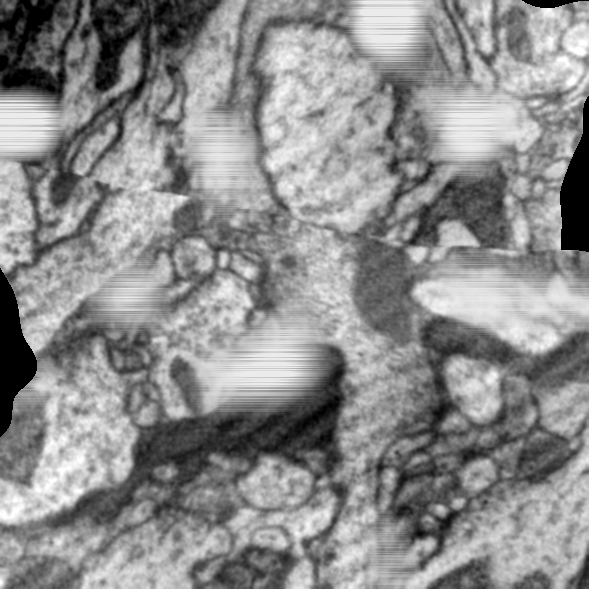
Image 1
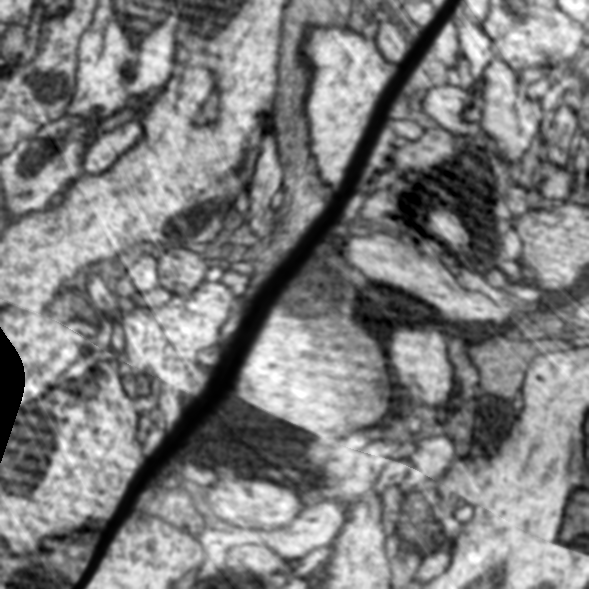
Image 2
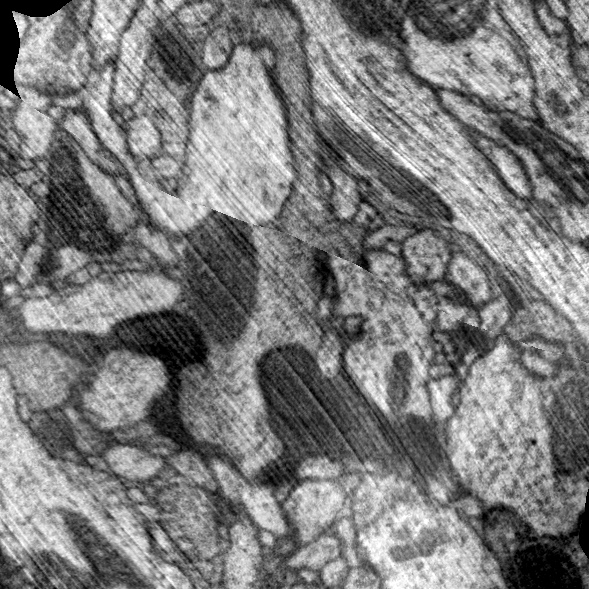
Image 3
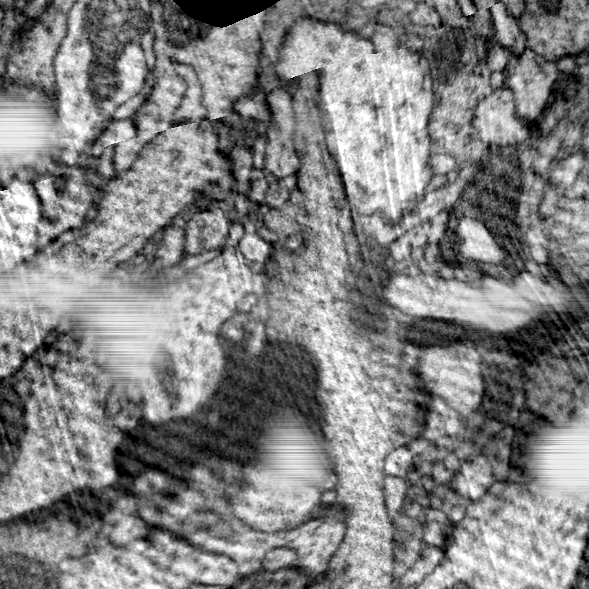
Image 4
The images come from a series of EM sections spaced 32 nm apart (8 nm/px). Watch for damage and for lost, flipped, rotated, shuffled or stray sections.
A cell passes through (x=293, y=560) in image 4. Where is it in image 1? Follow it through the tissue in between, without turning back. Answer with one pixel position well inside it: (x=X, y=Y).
(x=274, y=538)

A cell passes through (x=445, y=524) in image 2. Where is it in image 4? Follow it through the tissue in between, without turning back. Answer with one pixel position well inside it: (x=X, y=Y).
(x=430, y=515)

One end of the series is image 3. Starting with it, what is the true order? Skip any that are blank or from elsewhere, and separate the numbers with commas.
3, 2, 1, 4

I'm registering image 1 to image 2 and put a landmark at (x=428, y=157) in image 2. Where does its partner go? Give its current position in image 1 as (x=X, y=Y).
(x=438, y=188)

